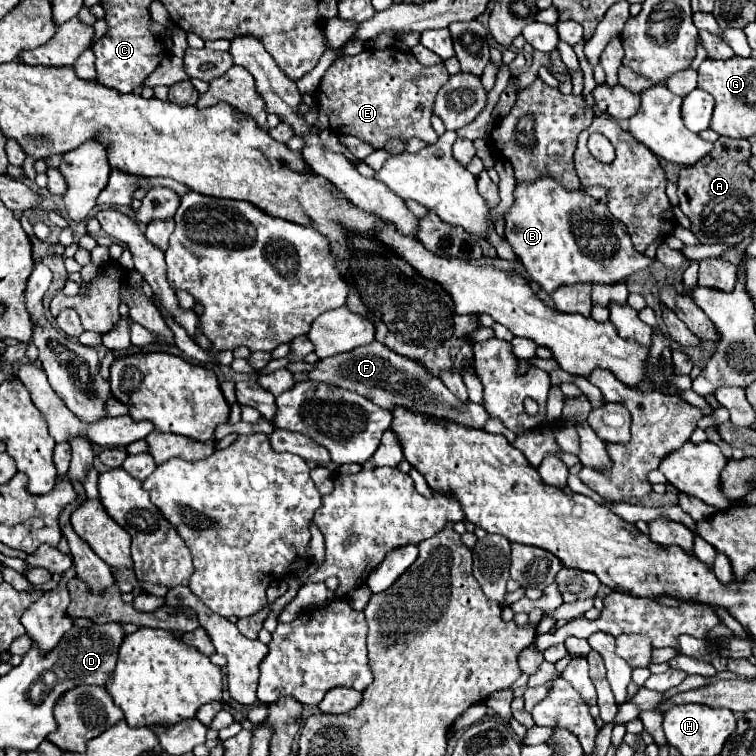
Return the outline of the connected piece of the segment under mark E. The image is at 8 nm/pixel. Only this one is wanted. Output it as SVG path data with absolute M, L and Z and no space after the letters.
M398 47L364 49L354 57L338 59L324 73L316 97L336 135L354 135L376 149L382 149L394 137L418 137L430 145L438 139L430 127L434 97L448 79L444 63L424 67L412 53L402 53Z

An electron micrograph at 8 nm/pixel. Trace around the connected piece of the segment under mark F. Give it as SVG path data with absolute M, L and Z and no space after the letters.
M374 341L364 347L356 347L354 351L334 355L330 359L320 359L316 363L316 369L310 371L312 381L332 383L336 387L360 393L362 397L374 401L382 409L394 409L394 407L406 407L414 413L422 413L428 417L454 421L464 427L472 429L484 429L488 421L488 413L482 405L476 405L472 401L460 401L448 387L434 375L426 371L420 363L414 363L414 359L398 355L386 345Z

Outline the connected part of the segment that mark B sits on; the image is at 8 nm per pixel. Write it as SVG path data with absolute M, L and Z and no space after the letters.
M540 177L534 183L516 183L514 187L514 205L506 213L506 241L512 245L514 253L524 263L528 275L546 291L552 293L560 285L574 283L618 283L624 281L630 273L640 271L654 263L646 255L638 253L632 247L626 227L610 215L608 207L600 201L594 201L590 195L580 191L566 191L556 179Z

